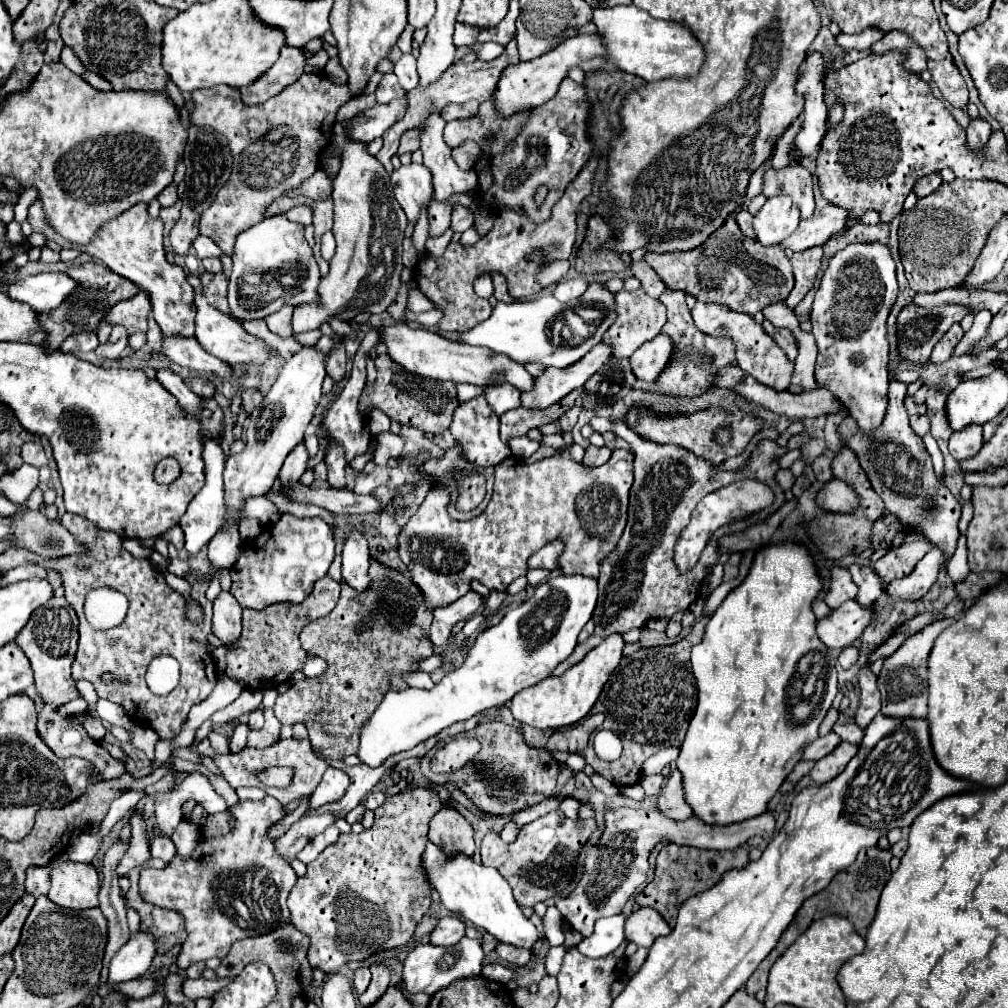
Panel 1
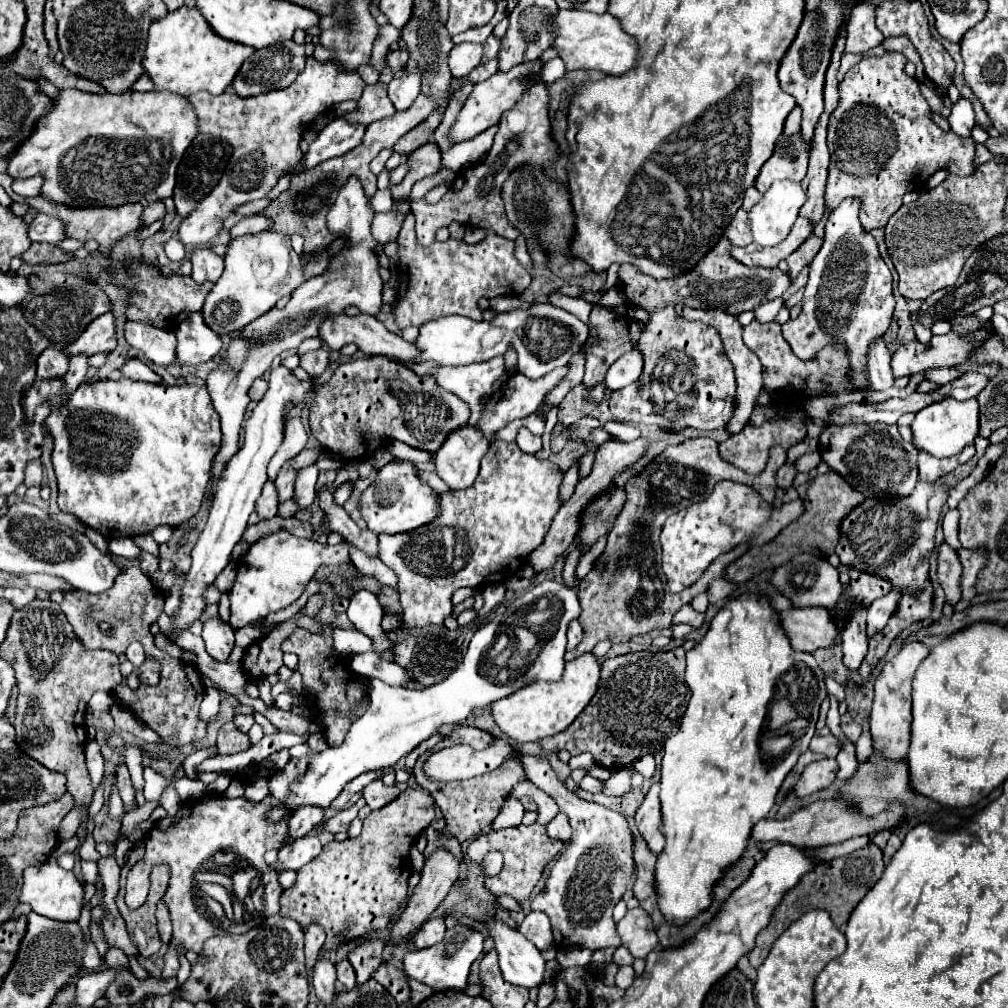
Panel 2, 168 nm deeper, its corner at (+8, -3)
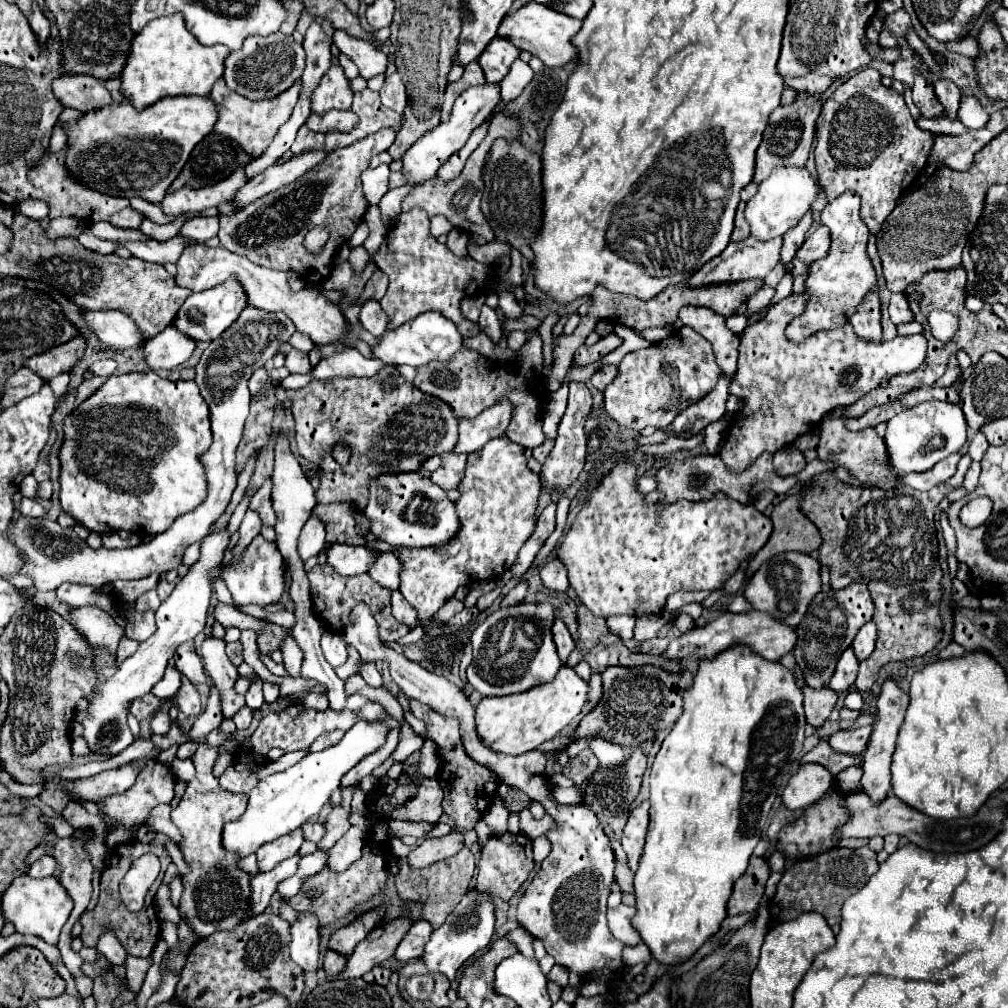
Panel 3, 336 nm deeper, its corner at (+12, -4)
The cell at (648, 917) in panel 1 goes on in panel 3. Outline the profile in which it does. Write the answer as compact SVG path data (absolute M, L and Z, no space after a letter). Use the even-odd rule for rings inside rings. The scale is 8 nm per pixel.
M619 905L619 907L607 911L607 921L609 921L609 929L611 929L613 937L629 947L641 943L639 931L635 931L635 927L631 923L633 917L635 917L635 907L627 907L627 905Z

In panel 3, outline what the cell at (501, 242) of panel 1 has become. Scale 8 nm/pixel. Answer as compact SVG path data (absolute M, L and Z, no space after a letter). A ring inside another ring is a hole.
M411 209L401 213L397 225L389 229L385 241L375 253L377 267L389 277L389 289L385 297L379 301L383 311L389 317L387 331L403 325L409 319L425 311L439 311L455 325L465 337L475 337L481 333L477 323L471 323L461 313L461 301L475 293L485 293L491 287L491 265L475 261L471 255L457 257L447 245L439 243L429 233L429 217L421 209Z

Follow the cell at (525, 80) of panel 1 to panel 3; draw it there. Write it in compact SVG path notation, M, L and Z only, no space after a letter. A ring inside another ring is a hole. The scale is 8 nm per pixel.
M485 83L485 85L463 91L453 105L451 119L447 123L441 123L435 129L431 129L403 155L403 171L409 175L409 183L423 183L423 181L435 177L441 163L445 163L453 153L457 153L467 143L467 139L475 127L483 125L489 119L493 107L499 103L499 99L501 99L499 83Z

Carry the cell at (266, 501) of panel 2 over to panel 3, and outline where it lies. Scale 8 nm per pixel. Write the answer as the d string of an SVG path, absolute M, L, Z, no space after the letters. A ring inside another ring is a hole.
M249 509L249 511L245 513L245 519L243 519L241 527L239 527L239 535L241 535L241 537L239 537L239 541L237 541L235 549L233 549L233 561L241 557L243 549L253 541L253 537L259 535L259 531L261 531L261 517L259 517L257 511Z

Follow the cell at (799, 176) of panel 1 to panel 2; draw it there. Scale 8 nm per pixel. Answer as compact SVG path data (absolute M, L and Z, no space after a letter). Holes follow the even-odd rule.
M793 134L791 138L781 136L775 144L773 156L763 164L763 170L759 172L755 188L763 194L767 190L767 184L773 184L775 180L791 178L795 182L801 182L807 172L809 148L811 144L805 142L801 134Z

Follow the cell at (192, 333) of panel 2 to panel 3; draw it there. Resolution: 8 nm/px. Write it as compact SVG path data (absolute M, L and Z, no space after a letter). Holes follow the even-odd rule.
M175 325L167 327L159 335L151 337L145 345L145 359L153 371L157 369L175 369L193 355L197 343L187 339L181 331L175 331Z

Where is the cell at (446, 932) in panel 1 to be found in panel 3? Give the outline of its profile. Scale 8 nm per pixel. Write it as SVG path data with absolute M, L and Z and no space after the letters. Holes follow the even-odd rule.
M417 919L413 923L413 927L409 929L409 933L399 943L399 947L395 951L395 959L401 963L411 961L411 959L419 959L423 953L423 947L427 945L427 941L431 937L431 933L433 933L431 923L427 923L425 919Z

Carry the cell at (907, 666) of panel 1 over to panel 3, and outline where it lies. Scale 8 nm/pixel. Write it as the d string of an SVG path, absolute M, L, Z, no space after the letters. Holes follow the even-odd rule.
M889 677L881 687L881 695L877 699L877 713L875 713L875 721L873 721L873 733L871 733L869 745L863 753L863 779L861 779L861 783L863 783L863 791L867 791L873 801L885 799L889 789L891 789L891 759L893 759L893 751L895 751L897 733L899 733L899 727L901 727L903 717L905 717L907 703L909 703L909 695L903 691L901 683L895 677Z

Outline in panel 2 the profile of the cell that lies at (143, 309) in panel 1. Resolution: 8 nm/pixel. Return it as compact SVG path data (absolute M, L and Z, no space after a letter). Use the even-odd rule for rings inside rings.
M107 312L95 322L91 322L85 332L71 342L69 346L63 348L63 354L73 358L73 356L93 356L99 352L111 352L117 346L115 340L115 324L113 324L113 314Z

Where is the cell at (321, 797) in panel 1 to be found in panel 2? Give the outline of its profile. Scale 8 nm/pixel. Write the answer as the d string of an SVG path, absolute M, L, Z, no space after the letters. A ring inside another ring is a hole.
M303 806L303 810L299 810L299 814L293 814L293 818L287 822L289 824L287 838L289 840L303 838L311 830L315 830L319 822L323 822L323 814L325 810L315 810L315 806Z

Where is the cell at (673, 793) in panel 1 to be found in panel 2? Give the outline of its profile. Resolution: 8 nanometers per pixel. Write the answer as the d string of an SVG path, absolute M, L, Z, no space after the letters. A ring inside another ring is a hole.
M653 784L647 792L643 804L635 812L635 826L639 834L645 838L647 848L653 854L659 854L663 850L663 834L659 830L661 822L661 810L659 810L659 784Z

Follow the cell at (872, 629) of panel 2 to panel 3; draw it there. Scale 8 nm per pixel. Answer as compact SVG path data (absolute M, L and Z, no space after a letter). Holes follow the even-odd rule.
M869 621L869 623L865 623L865 625L859 629L859 633L857 633L855 641L853 641L853 649L855 649L855 655L857 655L859 661L867 659L867 657L873 653L873 649L875 649L875 639L877 639L875 623Z

